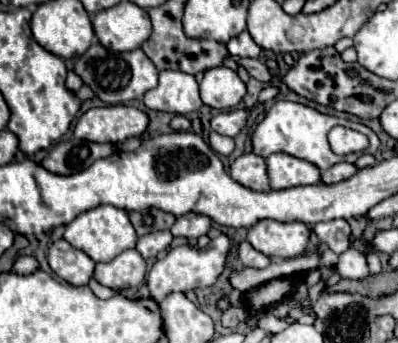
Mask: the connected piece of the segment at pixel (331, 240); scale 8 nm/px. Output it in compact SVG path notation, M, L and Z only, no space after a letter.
M334 219L334 221L322 221L316 223L314 233L322 243L328 245L336 255L344 253L350 247L350 225L344 219Z

